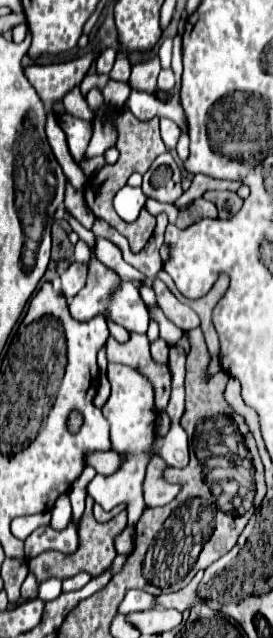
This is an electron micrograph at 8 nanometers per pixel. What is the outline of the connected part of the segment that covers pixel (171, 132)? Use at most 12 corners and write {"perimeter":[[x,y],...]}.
{"perimeter":[[160,118],[160,134],[168,150],[176,148],[180,128]]}

